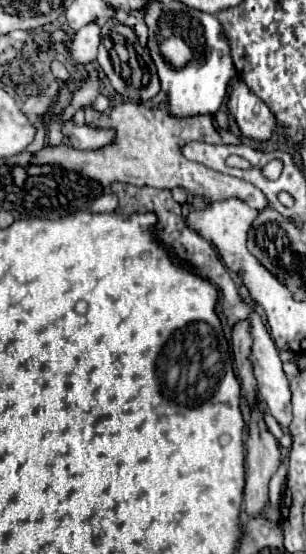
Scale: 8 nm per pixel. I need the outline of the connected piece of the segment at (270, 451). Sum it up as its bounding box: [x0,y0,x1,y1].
[244,413,280,517]

